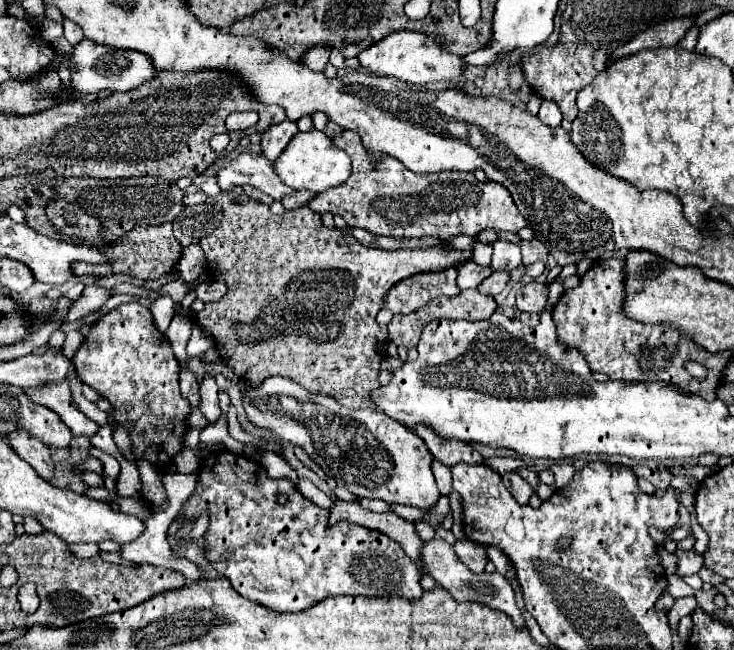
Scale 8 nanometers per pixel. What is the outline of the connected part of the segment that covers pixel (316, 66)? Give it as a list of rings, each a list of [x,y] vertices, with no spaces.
[[[317,44],[305,54],[302,61],[311,70],[315,72],[323,72],[329,62],[329,56],[330,49]]]

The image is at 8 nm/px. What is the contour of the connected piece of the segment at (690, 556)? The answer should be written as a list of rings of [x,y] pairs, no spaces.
[[[677,551],[677,557],[679,557],[677,575],[681,578],[685,575],[693,575],[703,567],[703,555],[695,555],[691,551]]]

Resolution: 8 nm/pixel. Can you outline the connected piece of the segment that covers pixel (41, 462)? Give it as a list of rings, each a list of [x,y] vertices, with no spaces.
[[[13,431],[7,435],[9,445],[13,447],[13,451],[27,461],[43,479],[51,479],[53,477],[53,461],[51,461],[51,453],[49,447],[45,443],[41,443],[41,439],[31,437],[27,431]]]

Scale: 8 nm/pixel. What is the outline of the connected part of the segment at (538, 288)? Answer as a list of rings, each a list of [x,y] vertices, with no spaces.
[[[530,282],[516,295],[516,307],[521,312],[541,313],[549,301],[549,287],[545,283]]]

